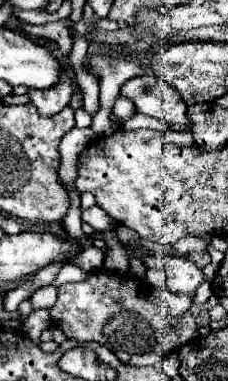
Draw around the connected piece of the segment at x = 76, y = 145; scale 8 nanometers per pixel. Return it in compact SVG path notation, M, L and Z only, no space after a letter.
M73 127L71 131L67 131L67 135L63 135L61 145L59 145L59 153L61 153L61 167L59 167L59 179L67 185L75 179L75 163L79 153L89 147L89 143L95 139L95 133L91 129L79 129Z

